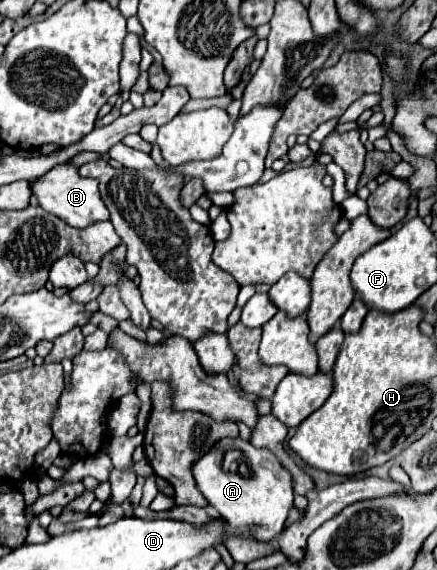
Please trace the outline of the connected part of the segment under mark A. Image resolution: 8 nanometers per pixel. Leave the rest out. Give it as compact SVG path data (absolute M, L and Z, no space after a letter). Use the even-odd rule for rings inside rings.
M224 437L216 441L206 455L192 463L190 473L198 491L232 527L258 525L260 533L266 535L258 537L258 541L270 541L282 533L294 501L294 485L290 473L280 465L272 451L258 449L242 437Z

